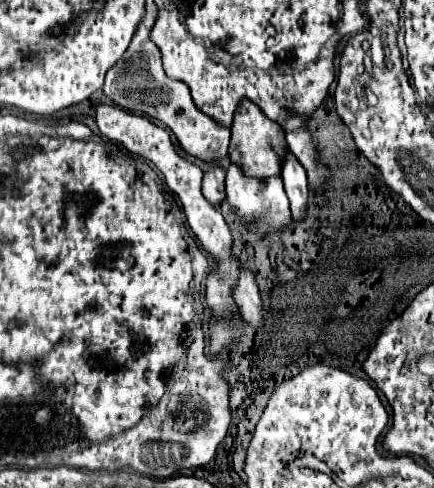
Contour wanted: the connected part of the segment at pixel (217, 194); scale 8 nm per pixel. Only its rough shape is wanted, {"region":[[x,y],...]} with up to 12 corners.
{"region":[[215,166],[203,178],[211,204],[225,200],[225,170]]}

